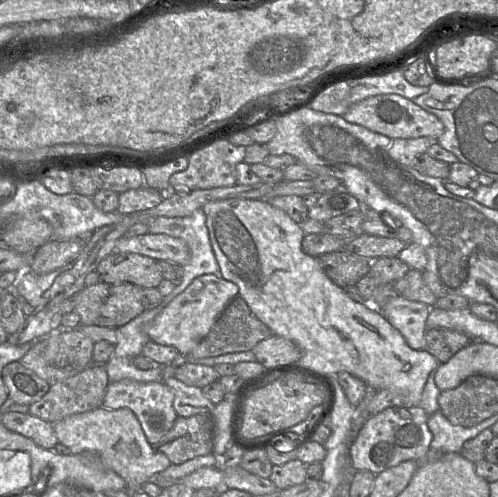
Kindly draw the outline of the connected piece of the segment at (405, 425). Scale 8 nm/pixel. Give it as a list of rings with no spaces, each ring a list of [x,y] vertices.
[[[420,406],[391,407],[371,415],[350,446],[353,471],[367,470],[377,475],[403,461],[422,458],[429,451],[433,439],[427,426],[428,416]]]

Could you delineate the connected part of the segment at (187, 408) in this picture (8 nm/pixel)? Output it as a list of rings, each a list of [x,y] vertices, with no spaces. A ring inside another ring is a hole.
[[[175,377],[163,381],[173,393],[173,407],[178,416],[190,417],[196,414],[211,416],[215,404],[206,398],[201,388],[187,386]]]

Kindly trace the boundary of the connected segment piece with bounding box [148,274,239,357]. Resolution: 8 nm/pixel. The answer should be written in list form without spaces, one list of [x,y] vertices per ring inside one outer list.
[[[213,274],[197,277],[156,316],[148,330],[149,340],[173,346],[181,356],[189,357],[198,342],[209,333],[226,306],[238,294],[238,286],[222,277]]]

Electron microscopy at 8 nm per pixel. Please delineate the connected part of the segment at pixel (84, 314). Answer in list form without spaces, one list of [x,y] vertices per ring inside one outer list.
[[[99,281],[76,294],[74,311],[82,325],[118,328],[143,311],[141,287],[131,283]]]

